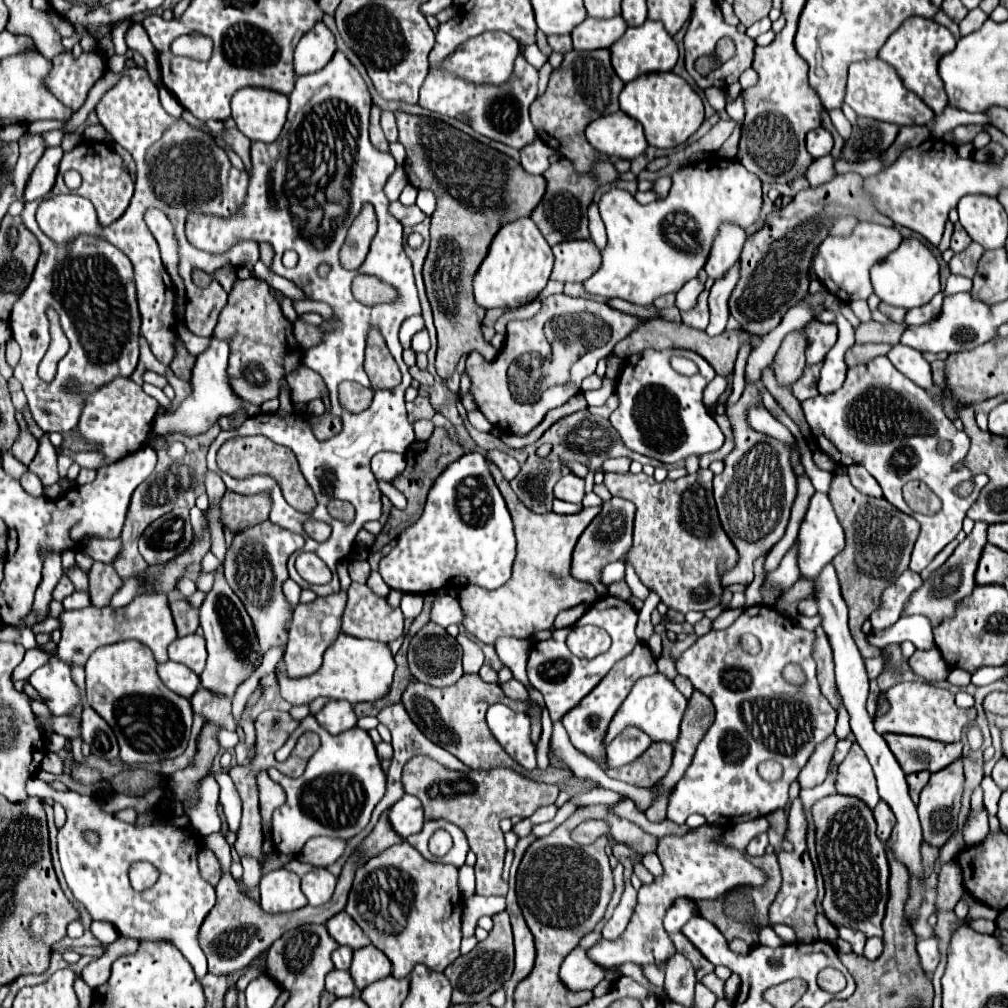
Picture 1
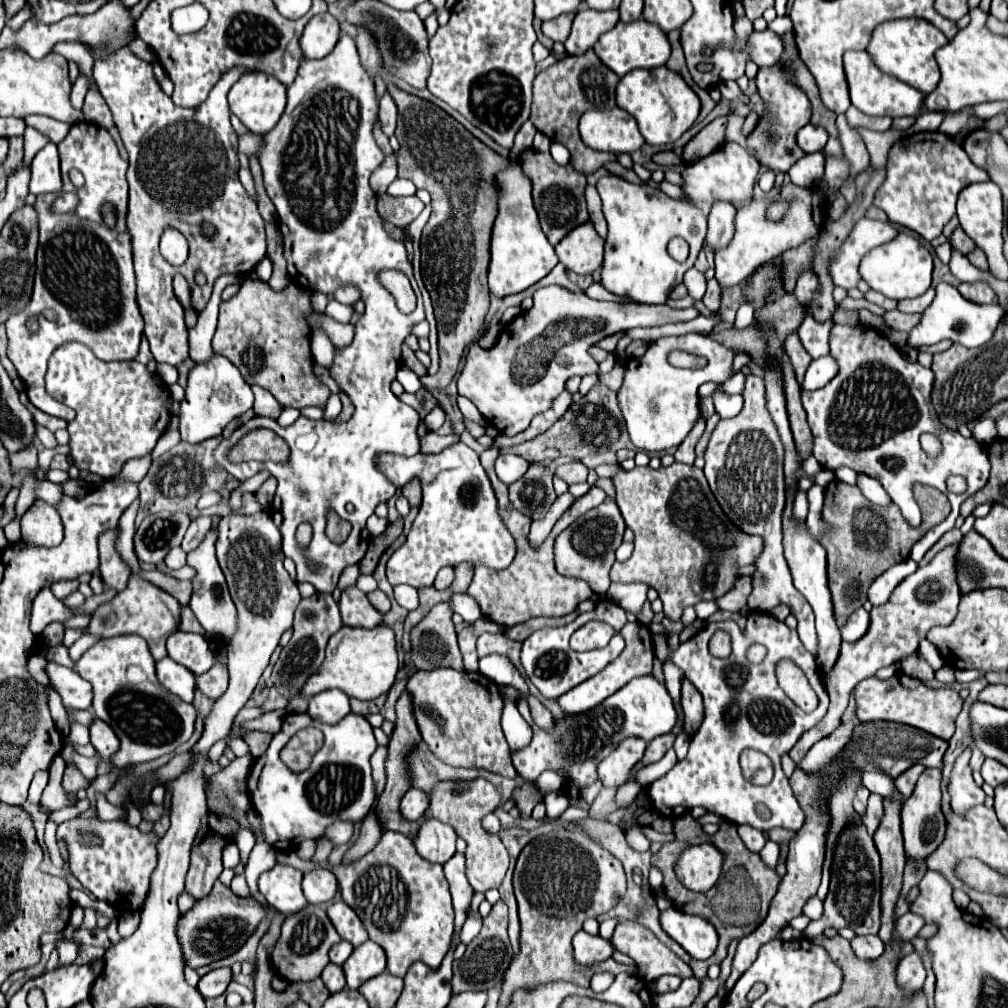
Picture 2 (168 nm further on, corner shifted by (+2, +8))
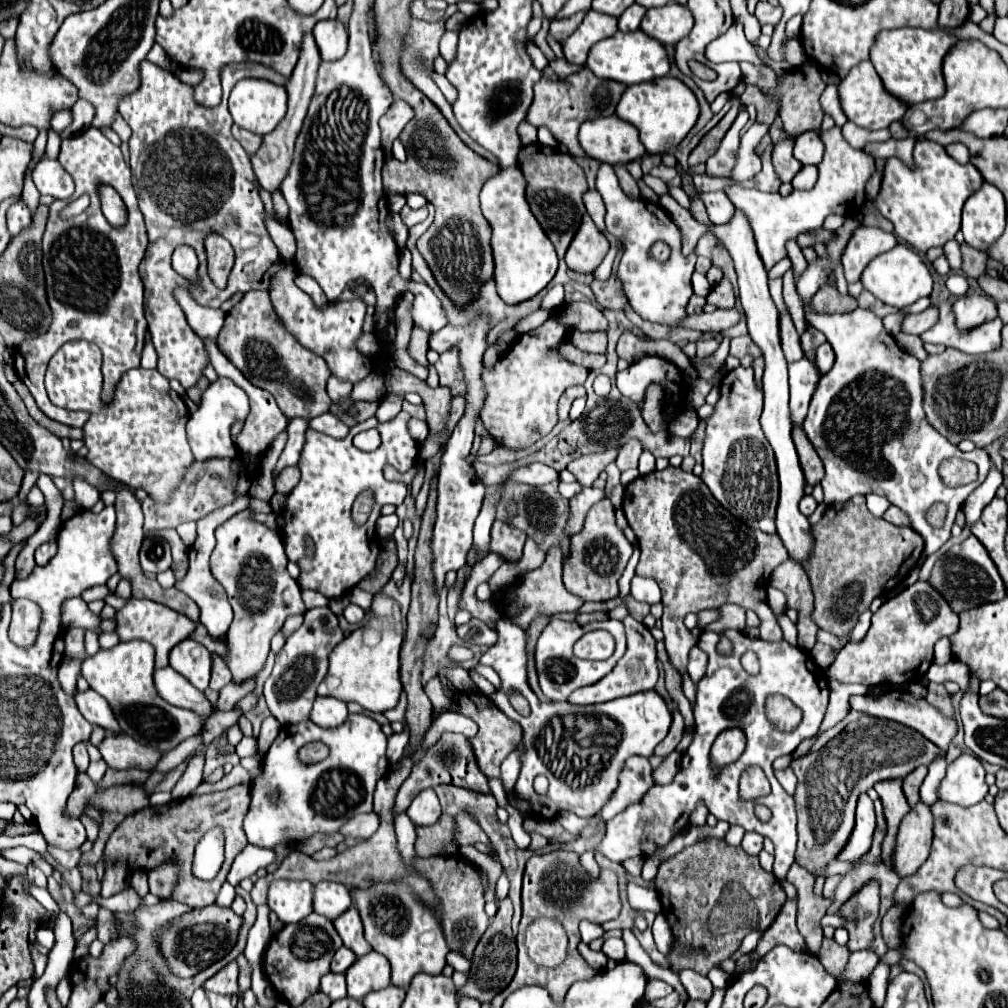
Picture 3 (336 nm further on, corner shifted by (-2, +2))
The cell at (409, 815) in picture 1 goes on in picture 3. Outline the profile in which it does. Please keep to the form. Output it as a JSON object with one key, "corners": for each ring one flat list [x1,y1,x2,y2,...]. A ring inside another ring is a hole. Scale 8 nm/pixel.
{"corners":[[421,790,411,806,407,808,409,818,417,824,417,826,431,826,439,820,441,816,441,806,439,806,439,798,433,790]]}

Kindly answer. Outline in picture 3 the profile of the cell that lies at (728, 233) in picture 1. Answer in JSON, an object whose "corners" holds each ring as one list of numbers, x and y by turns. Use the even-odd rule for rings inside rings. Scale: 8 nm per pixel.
{"corners":[[723,190,705,192,705,194,701,194,701,200,705,202,709,218,711,218,713,224,725,224,725,222,731,220,735,206,731,204,731,200,727,198,727,194]]}

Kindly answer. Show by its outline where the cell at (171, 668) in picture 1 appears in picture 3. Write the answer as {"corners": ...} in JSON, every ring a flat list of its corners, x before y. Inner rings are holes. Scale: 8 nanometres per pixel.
{"corners":[[171,666,161,668,161,670,155,670,153,680,155,680,155,688,157,688,159,696,161,696,163,700,167,700,169,704,199,714,199,716,203,718,203,722,205,722,205,718,211,714,213,706,211,706,211,702,205,698,205,694,199,692,199,690,197,690,189,680,185,680,181,674,177,674]]}

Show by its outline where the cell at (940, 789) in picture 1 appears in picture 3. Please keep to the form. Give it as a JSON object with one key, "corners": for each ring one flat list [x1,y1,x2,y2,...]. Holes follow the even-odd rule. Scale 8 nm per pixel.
{"corners":[[919,802,899,824,891,856,893,872,899,878,915,874,919,866,927,860,931,840,933,840,933,814,929,806]]}

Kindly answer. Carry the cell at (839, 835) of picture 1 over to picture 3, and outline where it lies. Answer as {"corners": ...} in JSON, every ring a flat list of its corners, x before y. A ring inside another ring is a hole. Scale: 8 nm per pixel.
{"corners":[[869,882,859,894,855,894,839,912,847,918,849,942,845,944,849,952,863,950,873,940,873,922,879,914,879,884]]}

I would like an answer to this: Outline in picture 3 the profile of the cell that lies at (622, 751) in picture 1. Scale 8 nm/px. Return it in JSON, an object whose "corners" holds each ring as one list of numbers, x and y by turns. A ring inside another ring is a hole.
{"corners":[[631,756,625,762,625,768,621,770,619,776,619,788,611,796,611,800,605,804,601,816,603,820,611,820,619,812,623,812,627,806,639,802,643,794,653,786,653,768,647,758,643,756]]}

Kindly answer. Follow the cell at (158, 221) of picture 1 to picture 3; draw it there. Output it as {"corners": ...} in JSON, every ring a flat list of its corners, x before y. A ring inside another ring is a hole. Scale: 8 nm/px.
{"corners":[[179,246,175,252,173,252,173,268,191,284,197,282,197,268,199,268,199,260,197,260,197,254,195,250,187,248,187,246]]}

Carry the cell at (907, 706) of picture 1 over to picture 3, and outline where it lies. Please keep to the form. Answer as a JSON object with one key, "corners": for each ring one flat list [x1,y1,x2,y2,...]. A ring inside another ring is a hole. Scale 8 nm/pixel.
{"corners":[[901,688,889,690,889,692,885,692,879,698,873,698,873,696,851,696,851,708,859,710,859,712,867,712,867,714,877,716,877,718,887,718,887,720,895,720,899,724,905,724,905,726,917,730,919,734,923,734,927,740,931,740,941,750,947,750,949,742,957,734,957,722,955,722,955,718,943,716,927,700,917,700,907,690,901,690]]}

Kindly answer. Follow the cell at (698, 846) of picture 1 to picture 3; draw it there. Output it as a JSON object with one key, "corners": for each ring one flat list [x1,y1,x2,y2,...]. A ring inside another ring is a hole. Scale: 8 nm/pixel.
{"corners":[[683,970,683,972,679,972,679,978,691,1000,709,1002,709,998,713,996,713,984,709,982,707,976,695,974,693,970]]}

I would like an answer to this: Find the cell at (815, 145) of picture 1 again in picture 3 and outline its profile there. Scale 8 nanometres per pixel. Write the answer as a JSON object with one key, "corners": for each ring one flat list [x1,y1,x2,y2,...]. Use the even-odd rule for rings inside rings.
{"corners":[[803,132,795,138,795,148,793,148,793,156,801,162,801,164,819,164,823,158,823,142,819,140,819,132]]}

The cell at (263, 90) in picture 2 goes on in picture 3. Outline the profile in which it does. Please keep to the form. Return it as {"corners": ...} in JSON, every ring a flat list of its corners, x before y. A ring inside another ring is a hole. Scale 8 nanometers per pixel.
{"corners":[[243,78,231,90,229,112,237,126,265,136,283,120,287,112,287,92,269,80]]}

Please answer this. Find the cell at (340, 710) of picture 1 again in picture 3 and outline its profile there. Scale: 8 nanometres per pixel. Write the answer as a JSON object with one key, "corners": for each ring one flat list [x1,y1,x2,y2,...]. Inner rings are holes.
{"corners":[[315,698,313,722,323,728,337,728,347,718,347,704,337,698]]}

